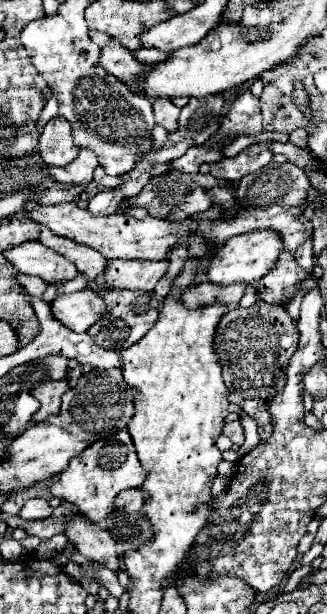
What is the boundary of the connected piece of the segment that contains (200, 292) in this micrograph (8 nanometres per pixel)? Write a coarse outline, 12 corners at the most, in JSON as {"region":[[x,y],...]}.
{"region":[[204,285],[184,293],[186,307],[238,303],[246,285]]}

